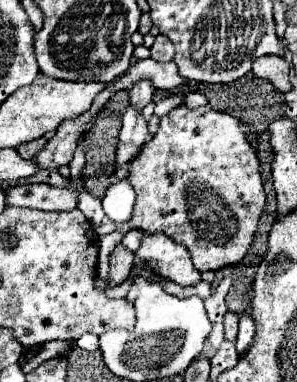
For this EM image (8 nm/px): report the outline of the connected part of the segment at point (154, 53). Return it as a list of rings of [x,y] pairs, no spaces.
[[[157,34],[155,36],[155,44],[149,48],[151,50],[151,58],[159,60],[159,62],[167,62],[173,58],[173,44],[167,36]]]

